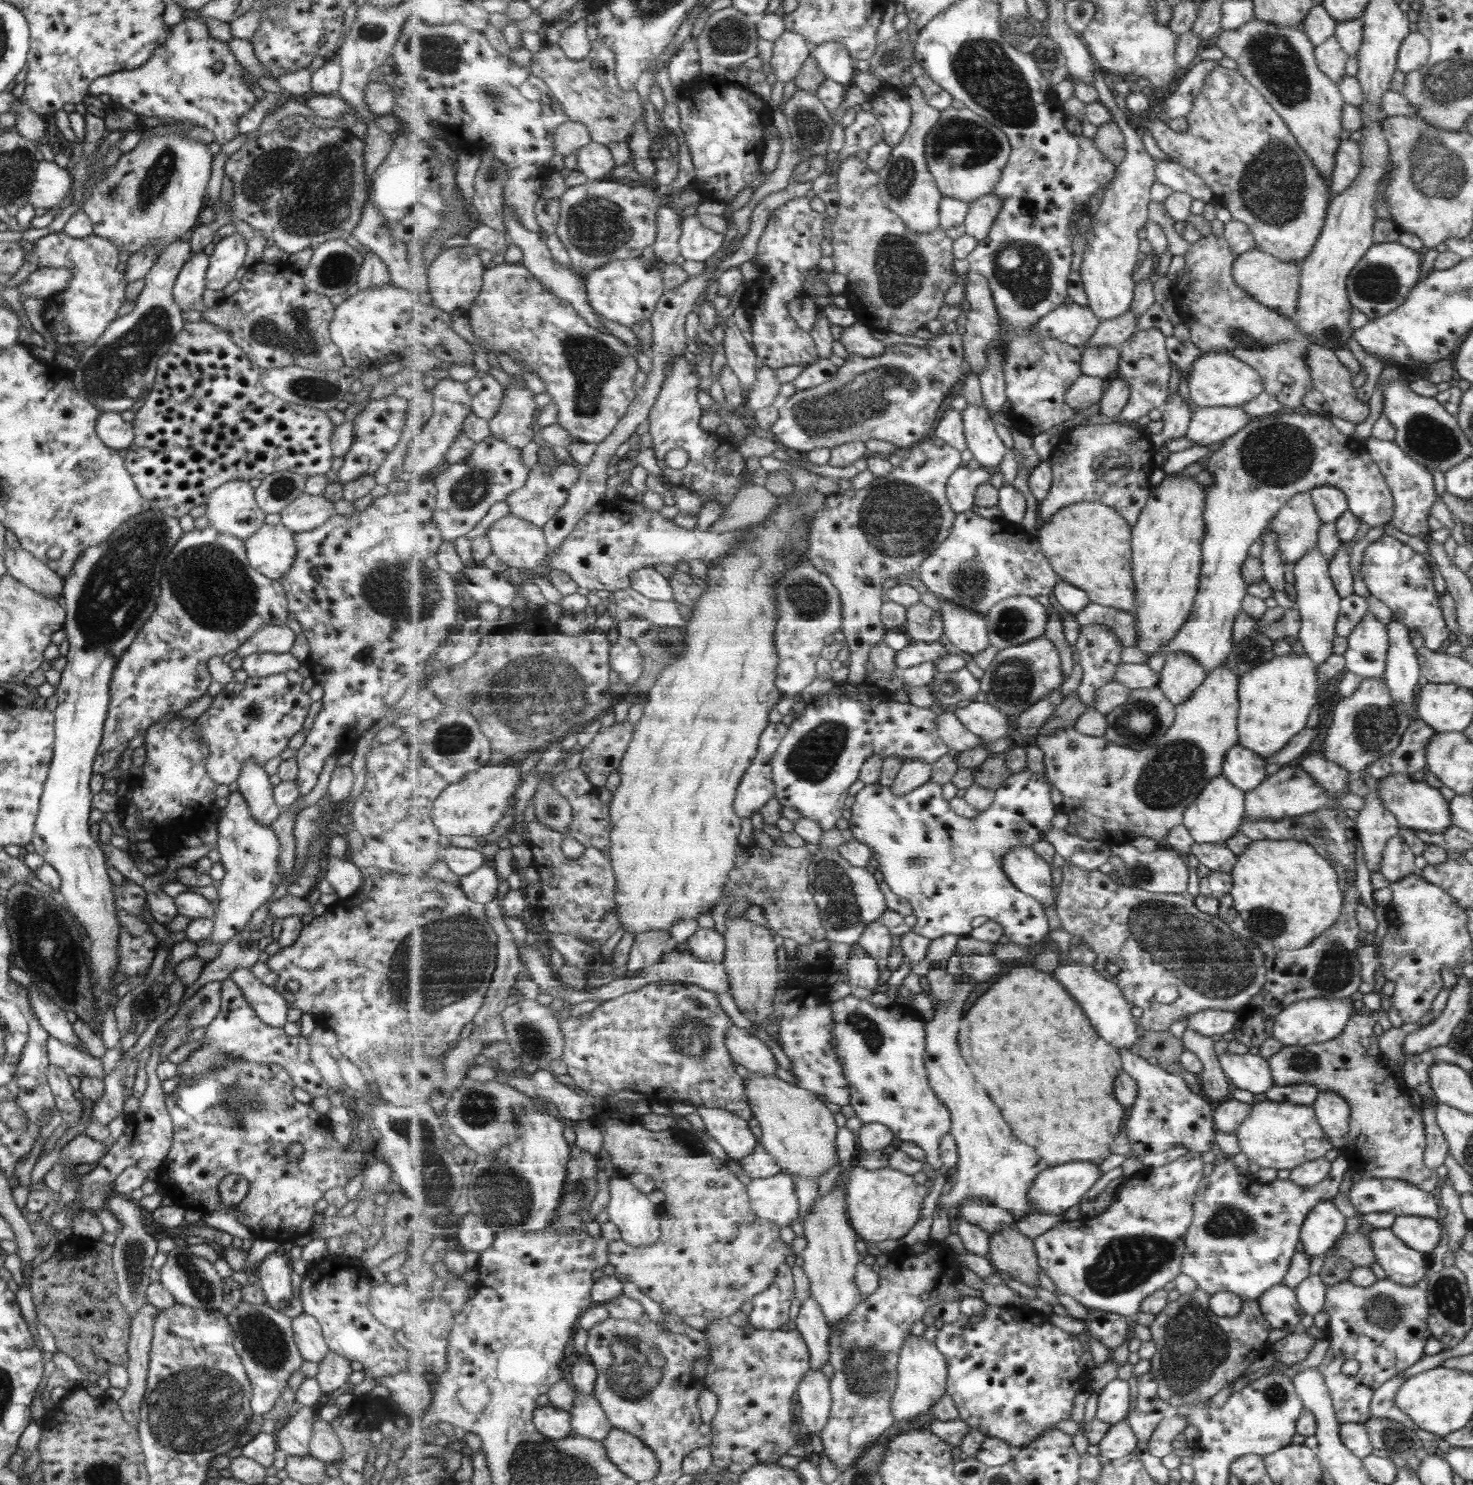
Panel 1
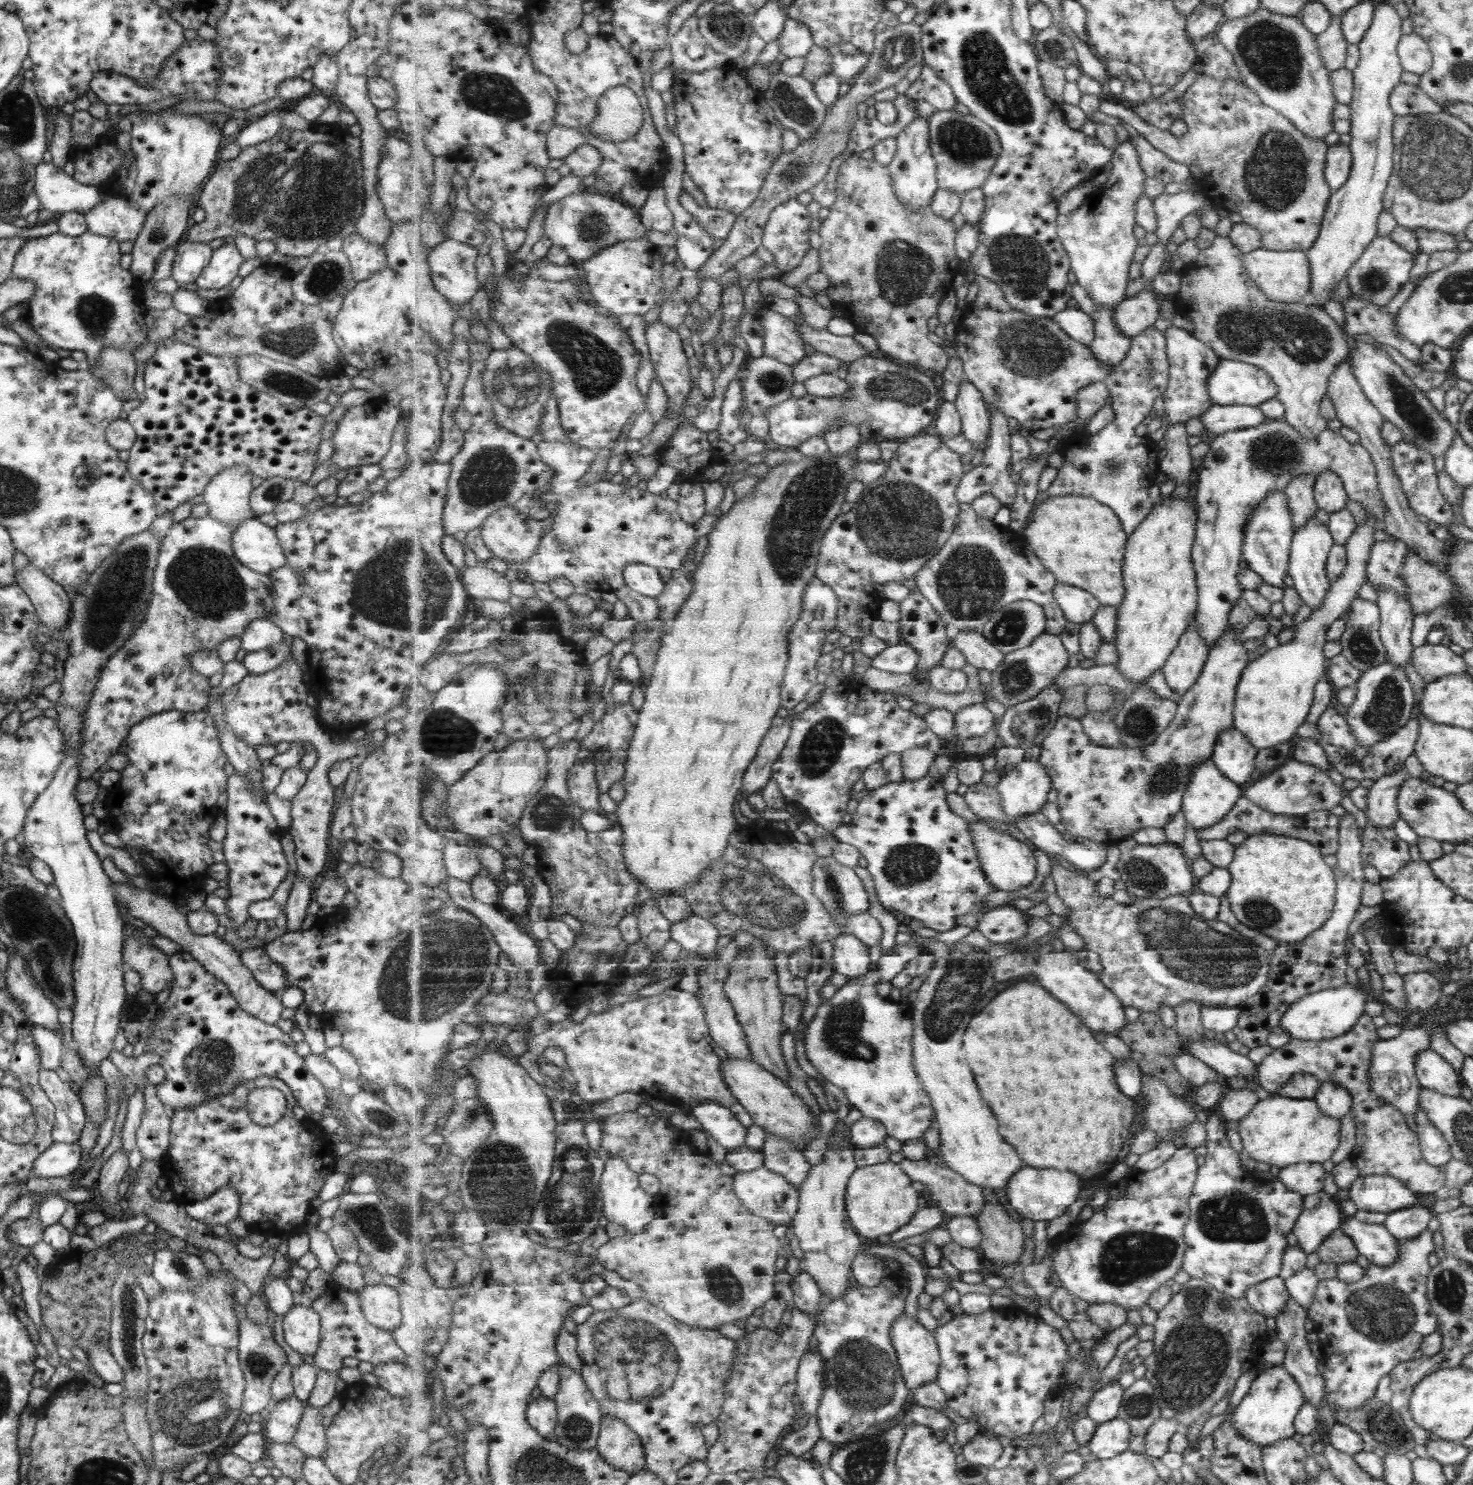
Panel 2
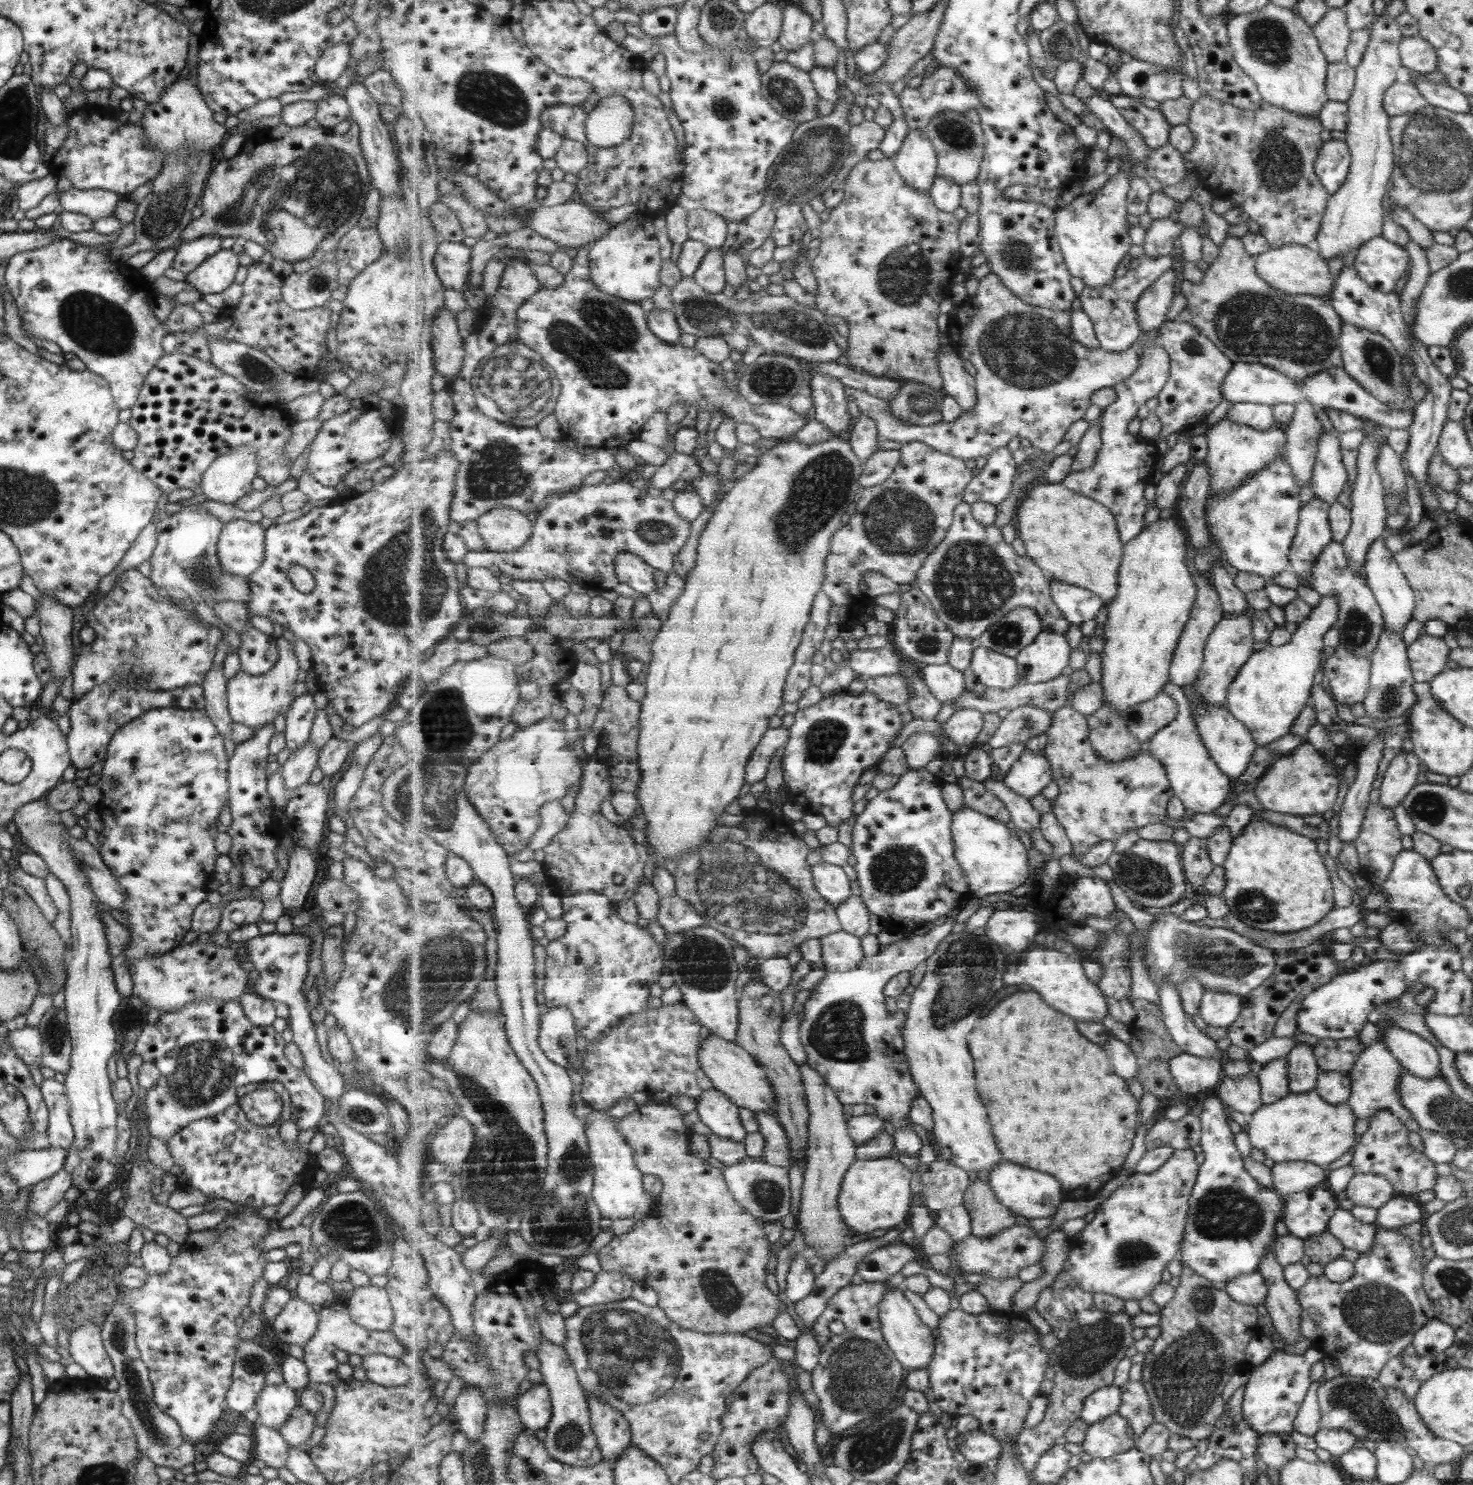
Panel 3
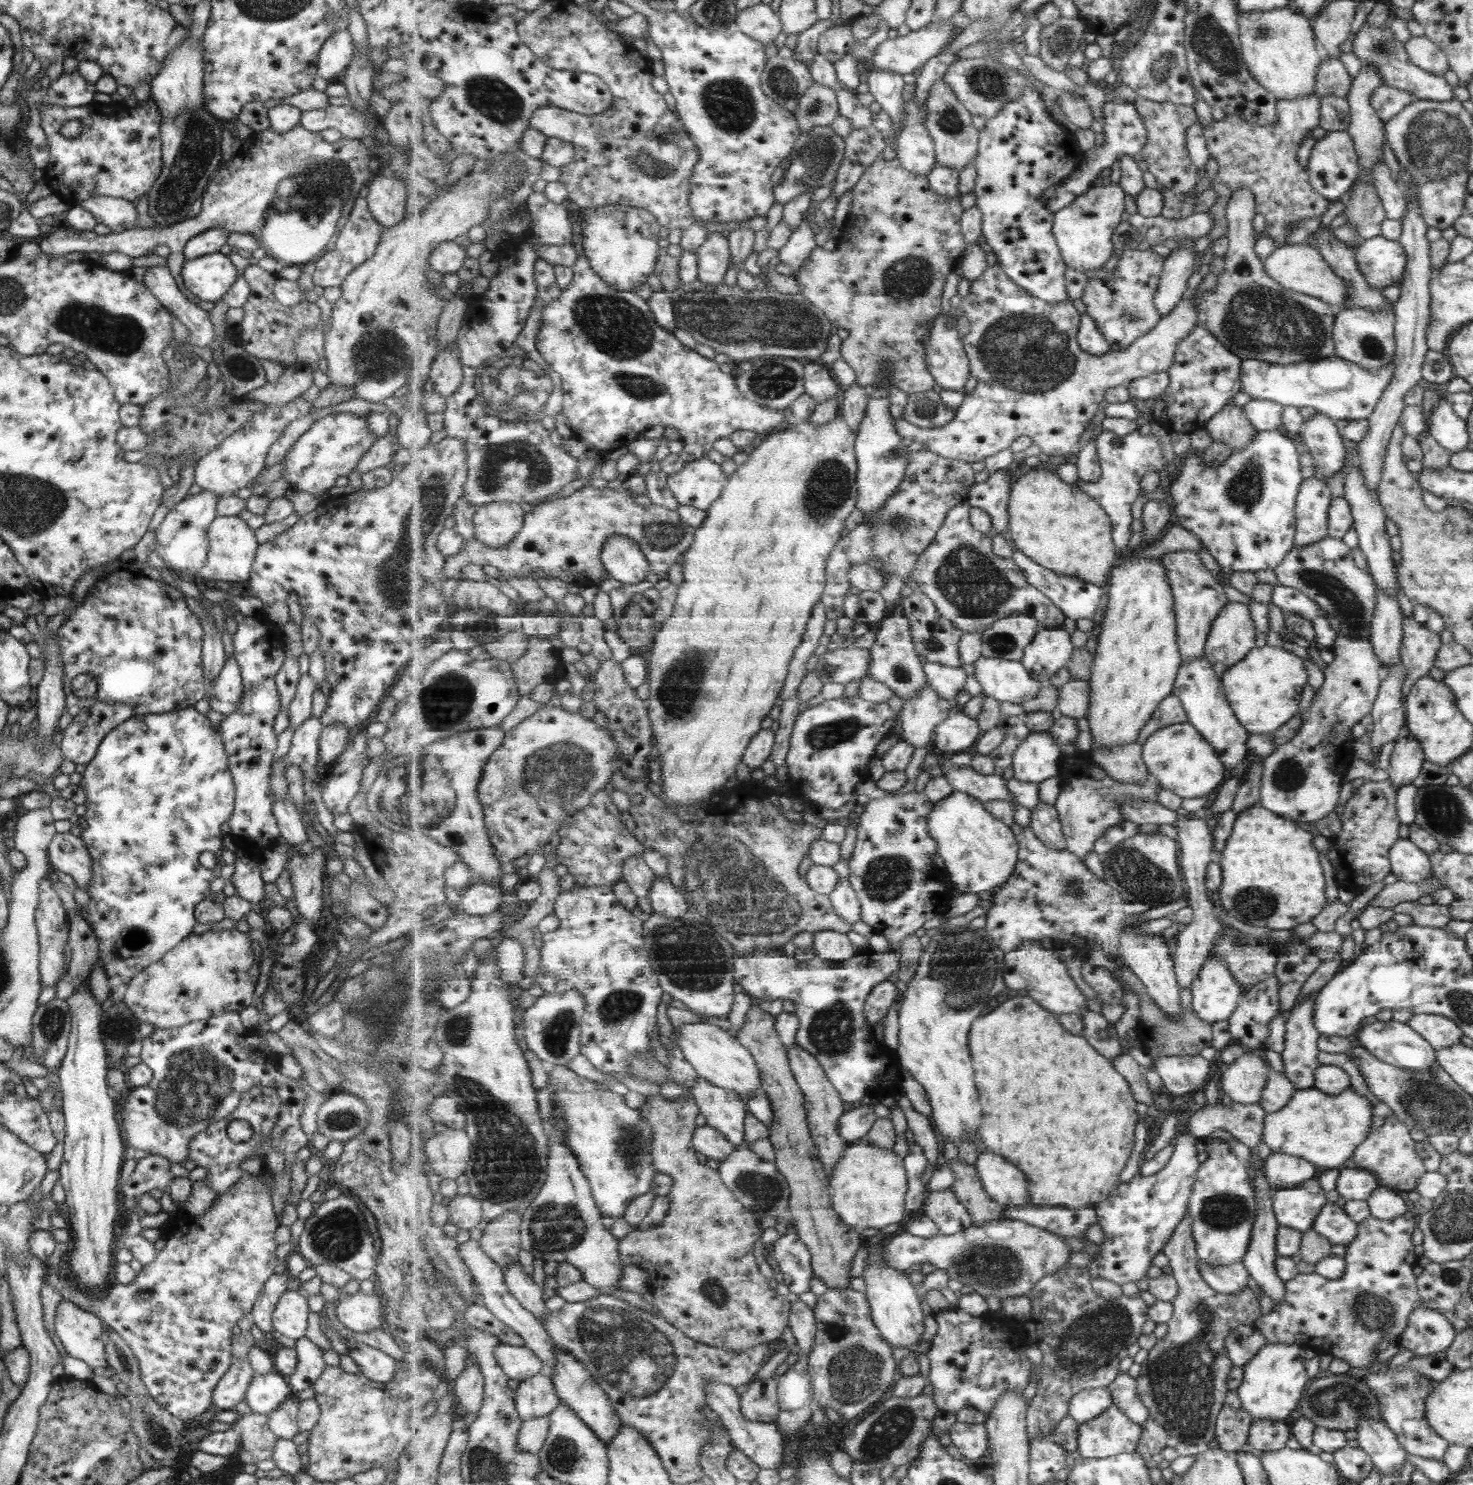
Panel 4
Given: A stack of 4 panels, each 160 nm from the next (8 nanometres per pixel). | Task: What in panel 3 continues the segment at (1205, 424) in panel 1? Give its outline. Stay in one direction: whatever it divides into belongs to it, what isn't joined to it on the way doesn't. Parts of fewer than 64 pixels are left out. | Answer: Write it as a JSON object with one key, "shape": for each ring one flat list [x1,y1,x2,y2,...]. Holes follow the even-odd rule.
{"shape":[[1252,402,1232,403,1226,419,1253,427,1255,430,1269,430,1275,424,1270,406]]}

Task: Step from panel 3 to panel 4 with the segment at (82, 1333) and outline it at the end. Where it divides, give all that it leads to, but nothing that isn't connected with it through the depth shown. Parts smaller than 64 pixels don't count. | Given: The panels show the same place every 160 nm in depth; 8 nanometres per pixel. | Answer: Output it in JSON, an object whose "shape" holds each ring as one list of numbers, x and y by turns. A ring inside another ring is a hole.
{"shape":[[62,1298,56,1306,54,1322,55,1335,61,1341,61,1346,67,1354,83,1360,94,1372,98,1369,105,1370,107,1364,101,1337,104,1332,103,1323,93,1313,81,1310,78,1305]]}

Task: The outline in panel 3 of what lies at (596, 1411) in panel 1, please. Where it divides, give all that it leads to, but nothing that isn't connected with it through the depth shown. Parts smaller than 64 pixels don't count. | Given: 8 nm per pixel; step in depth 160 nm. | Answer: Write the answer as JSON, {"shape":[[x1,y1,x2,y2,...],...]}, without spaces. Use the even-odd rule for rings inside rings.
{"shape":[[549,1339,541,1344,541,1350,536,1352,540,1361,540,1371,544,1376,544,1383,550,1388,552,1400,552,1419,546,1426,547,1438,544,1440,549,1454,559,1462,571,1466,595,1466,604,1455,599,1446,596,1431,592,1425,592,1411,588,1401,587,1391,584,1390,576,1367,573,1366,567,1351]]}

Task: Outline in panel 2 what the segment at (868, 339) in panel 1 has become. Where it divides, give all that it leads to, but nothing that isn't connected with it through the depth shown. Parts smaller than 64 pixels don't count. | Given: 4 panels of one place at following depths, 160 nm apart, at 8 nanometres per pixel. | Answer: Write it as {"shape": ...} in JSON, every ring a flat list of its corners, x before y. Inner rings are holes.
{"shape":[[802,317,794,320,797,321,800,336,804,338,805,344,811,352,833,356,838,358,839,361,846,361,850,364,855,360,873,354,867,352,852,336,838,336,827,329,816,329,803,320]]}

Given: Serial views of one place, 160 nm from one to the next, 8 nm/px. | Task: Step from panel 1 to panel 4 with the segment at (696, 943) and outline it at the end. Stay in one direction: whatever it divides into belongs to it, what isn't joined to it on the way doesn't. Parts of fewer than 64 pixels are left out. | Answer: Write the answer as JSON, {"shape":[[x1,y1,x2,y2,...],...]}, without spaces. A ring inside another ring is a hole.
{"shape":[[657,877,648,898,653,912,672,919,687,919,690,904,669,877]]}

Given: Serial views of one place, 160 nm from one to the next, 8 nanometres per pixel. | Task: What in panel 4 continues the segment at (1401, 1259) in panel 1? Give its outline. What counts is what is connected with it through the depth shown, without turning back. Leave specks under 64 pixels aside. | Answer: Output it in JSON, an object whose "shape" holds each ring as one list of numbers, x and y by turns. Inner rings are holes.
{"shape":[[1326,1203,1311,1229,1327,1239,1331,1245,1347,1246,1355,1238,1357,1223,1345,1215,1343,1208,1335,1203]]}

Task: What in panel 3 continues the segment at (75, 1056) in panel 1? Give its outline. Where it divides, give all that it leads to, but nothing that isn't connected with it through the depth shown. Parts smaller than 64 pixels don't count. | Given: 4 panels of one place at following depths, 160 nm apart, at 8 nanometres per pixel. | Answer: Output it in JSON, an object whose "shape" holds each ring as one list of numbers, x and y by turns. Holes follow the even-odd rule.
{"shape":[[11,1026,11,1030,5,1035,7,1046,20,1057,23,1064,37,1064,40,1066,41,1039,36,1028,26,1026,16,1029]]}

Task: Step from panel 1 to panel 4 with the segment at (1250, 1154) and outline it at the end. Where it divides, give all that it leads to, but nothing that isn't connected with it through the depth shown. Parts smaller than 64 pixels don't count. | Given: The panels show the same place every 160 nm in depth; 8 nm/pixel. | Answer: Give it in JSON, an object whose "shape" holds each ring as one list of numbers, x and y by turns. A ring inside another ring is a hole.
{"shape":[[1351,1086,1345,1087,1339,1094,1325,1094,1315,1087,1294,1089,1285,1106,1272,1113,1264,1113,1261,1140,1270,1148,1270,1152,1293,1155,1310,1162,1324,1170,1341,1168,1349,1163,1351,1155,1358,1144,1365,1140,1370,1128,1372,1104]]}

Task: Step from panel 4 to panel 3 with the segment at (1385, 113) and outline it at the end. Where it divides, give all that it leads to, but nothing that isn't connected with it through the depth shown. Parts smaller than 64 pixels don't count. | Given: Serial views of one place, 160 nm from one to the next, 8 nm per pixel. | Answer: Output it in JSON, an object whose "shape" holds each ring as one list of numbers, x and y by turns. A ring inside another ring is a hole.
{"shape":[[1396,81,1385,90,1382,98,1383,110,1389,116,1415,112,1427,106,1427,101,1419,94,1412,81,1400,84]]}

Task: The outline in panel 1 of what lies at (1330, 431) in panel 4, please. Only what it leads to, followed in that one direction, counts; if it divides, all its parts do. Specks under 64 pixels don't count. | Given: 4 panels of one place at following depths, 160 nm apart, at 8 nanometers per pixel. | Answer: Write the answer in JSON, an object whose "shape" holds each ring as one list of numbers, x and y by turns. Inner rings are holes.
{"shape":[[1314,486,1308,493,1321,522,1334,523,1348,508,1345,495,1334,486]]}

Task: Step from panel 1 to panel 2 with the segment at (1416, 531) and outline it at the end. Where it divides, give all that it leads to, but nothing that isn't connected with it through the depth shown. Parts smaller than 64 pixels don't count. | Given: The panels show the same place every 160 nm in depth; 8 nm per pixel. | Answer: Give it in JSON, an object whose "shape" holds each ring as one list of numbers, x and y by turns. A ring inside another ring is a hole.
{"shape":[[1401,441,1393,446,1388,446,1390,450,1390,465,1398,478,1401,490,1405,493,1409,509,1413,514,1424,516,1435,524,1446,525,1453,522,1453,512,1451,505,1443,498,1436,483,1436,472,1431,458,1423,449,1411,445,1409,441]]}

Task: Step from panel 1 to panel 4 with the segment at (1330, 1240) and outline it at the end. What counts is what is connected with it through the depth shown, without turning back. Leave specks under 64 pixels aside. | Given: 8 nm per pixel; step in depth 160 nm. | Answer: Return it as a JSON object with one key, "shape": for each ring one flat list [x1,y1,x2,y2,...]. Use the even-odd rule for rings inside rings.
{"shape":[[1314,1178,1293,1188,1271,1191,1271,1209,1277,1225,1301,1234,1311,1230,1319,1210,1326,1204,1326,1193]]}

